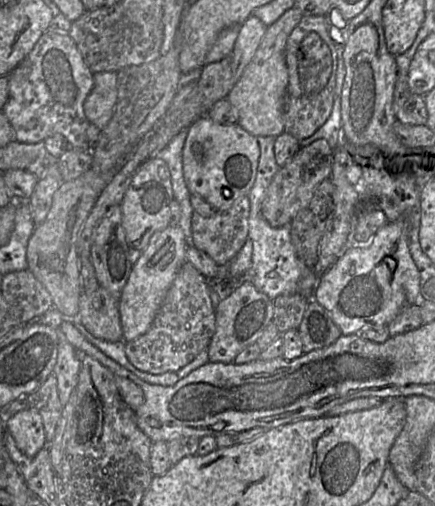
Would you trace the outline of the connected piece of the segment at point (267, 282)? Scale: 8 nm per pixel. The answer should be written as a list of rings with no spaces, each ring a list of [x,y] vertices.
[[[260,135],[256,138],[260,148],[260,156],[255,181],[248,194],[250,204],[248,238],[252,241],[253,252],[251,267],[244,275],[244,280],[249,280],[258,291],[266,294],[271,300],[274,300],[279,295],[300,293],[307,297],[308,303],[309,301],[315,301],[313,298],[313,285],[319,275],[314,270],[306,267],[298,258],[291,242],[291,224],[287,223],[274,228],[262,216],[261,205],[266,191],[280,167],[276,163],[274,155],[276,137]]]

